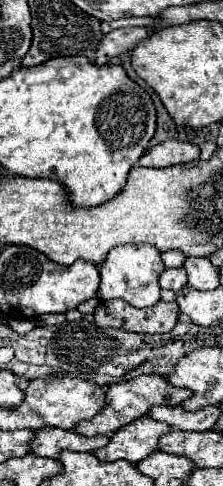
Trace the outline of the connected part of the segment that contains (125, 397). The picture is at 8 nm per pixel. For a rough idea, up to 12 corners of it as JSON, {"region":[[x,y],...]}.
{"region":[[140,375],[110,385],[106,407],[74,431],[114,435],[150,413],[177,406],[190,389],[162,375]]}

